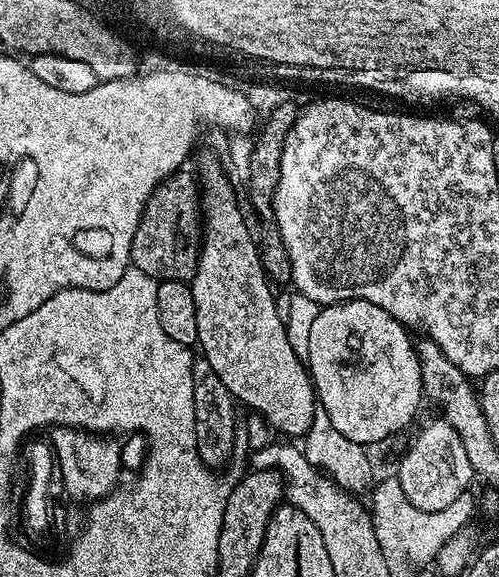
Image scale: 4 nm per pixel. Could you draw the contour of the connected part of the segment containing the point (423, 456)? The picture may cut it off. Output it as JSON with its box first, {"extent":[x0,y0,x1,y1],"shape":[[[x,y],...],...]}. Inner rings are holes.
{"extent":[397,418,473,512],"shape":[[[443,418],[427,424],[415,436],[415,441],[407,448],[403,461],[399,464],[397,479],[405,490],[409,502],[422,512],[440,512],[449,507],[463,492],[472,487],[473,473],[468,455],[462,445],[457,430]]]}

